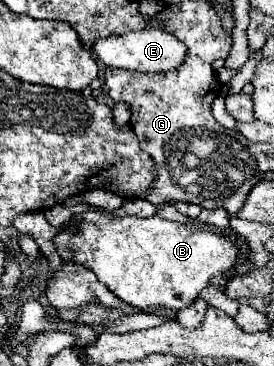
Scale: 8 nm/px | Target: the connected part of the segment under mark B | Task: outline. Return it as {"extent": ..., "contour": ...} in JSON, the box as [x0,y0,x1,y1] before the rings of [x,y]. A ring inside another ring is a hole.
{"extent":[54,210,238,312],"contour":[[[88,210],[72,218],[84,220],[80,232],[64,230],[54,238],[62,260],[74,260],[76,264],[90,268],[112,294],[136,310],[164,306],[178,312],[188,308],[210,280],[232,270],[238,258],[238,246],[232,244],[230,238],[212,232],[194,232],[190,226],[158,216],[114,218]]]}

